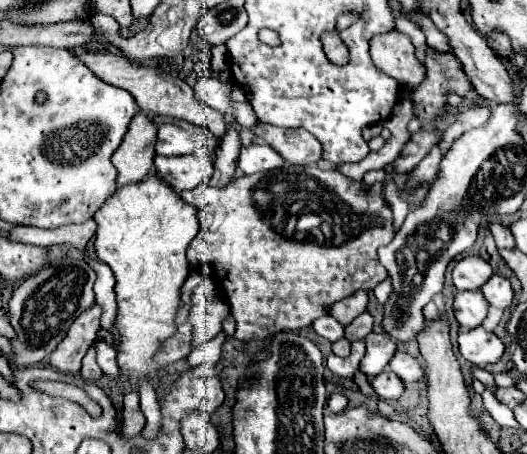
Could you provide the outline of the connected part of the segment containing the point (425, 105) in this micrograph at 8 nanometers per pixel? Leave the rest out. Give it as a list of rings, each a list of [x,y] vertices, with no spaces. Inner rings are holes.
[[[426,48],[424,68],[428,70],[428,78],[424,82],[420,82],[420,86],[412,88],[414,114],[420,120],[422,130],[432,130],[432,126],[438,126],[438,122],[446,116],[448,94],[452,94],[452,92],[470,100],[474,106],[482,106],[482,98],[476,94],[476,90],[472,90],[472,82],[468,82],[468,78],[464,78],[464,70],[460,70],[460,60],[454,58],[452,52],[438,52],[434,48]]]

